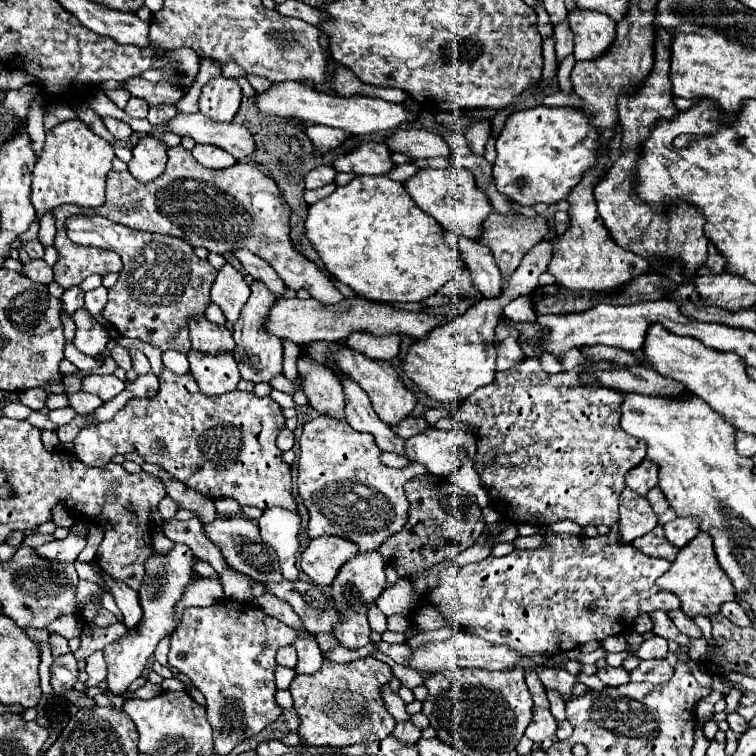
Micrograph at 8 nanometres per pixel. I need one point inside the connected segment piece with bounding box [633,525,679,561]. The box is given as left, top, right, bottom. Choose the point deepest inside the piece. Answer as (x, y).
(655, 543)

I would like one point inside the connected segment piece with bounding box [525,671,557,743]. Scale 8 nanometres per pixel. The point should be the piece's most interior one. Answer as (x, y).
(543, 725)

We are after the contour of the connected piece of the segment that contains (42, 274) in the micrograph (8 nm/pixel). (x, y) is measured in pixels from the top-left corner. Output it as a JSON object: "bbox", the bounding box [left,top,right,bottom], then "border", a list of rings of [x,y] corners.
{"bbox":[23,259,53,285],"border":[[[33,259],[27,265],[23,265],[23,269],[31,281],[37,281],[43,285],[49,285],[53,281],[53,269],[43,259]]]}

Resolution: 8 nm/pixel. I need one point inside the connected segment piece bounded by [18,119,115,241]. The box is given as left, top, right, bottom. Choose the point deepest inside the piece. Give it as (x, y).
(72, 167)

